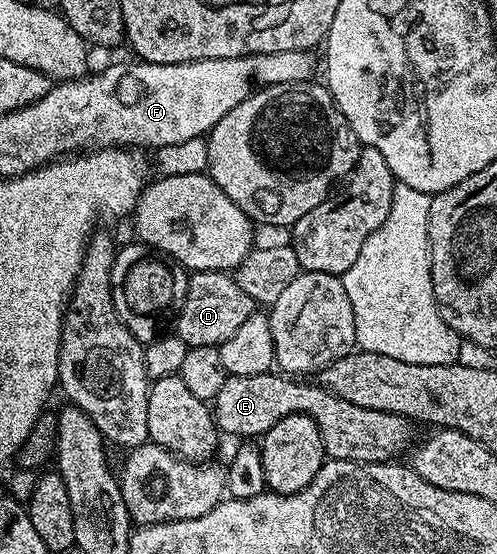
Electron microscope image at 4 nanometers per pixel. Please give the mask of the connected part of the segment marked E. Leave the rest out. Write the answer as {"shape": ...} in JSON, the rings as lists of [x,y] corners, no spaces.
{"shape":[[[272,371],[250,376],[226,375],[223,390],[219,390],[217,399],[211,408],[218,429],[222,433],[230,432],[233,436],[245,436],[241,438],[253,438],[249,436],[260,438],[267,430],[271,430],[271,426],[275,426],[275,422],[279,422],[279,418],[287,418],[287,414],[292,412],[302,412],[310,416],[319,426],[319,434],[323,438],[326,457],[331,460],[354,460],[360,464],[383,464],[396,461],[405,451],[406,455],[414,447],[413,428],[415,429],[415,424],[407,417],[383,410],[367,410],[363,406],[355,406],[352,402],[343,402],[343,398],[331,394],[316,382],[299,384],[295,381],[298,379],[290,378],[288,375],[273,375]]]}

